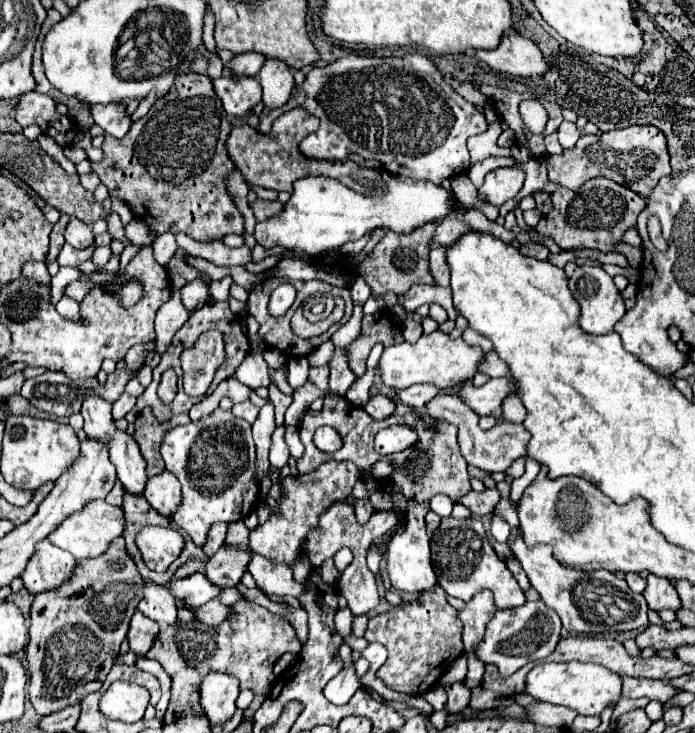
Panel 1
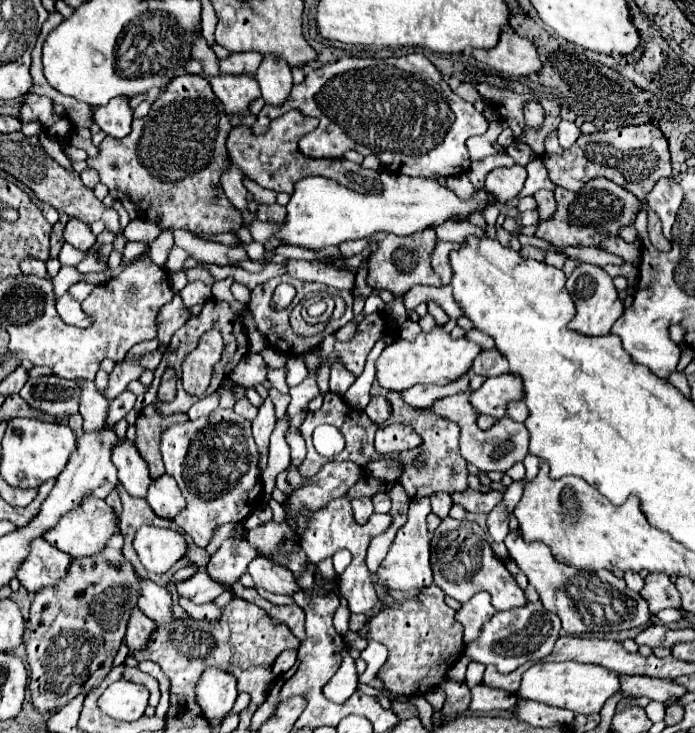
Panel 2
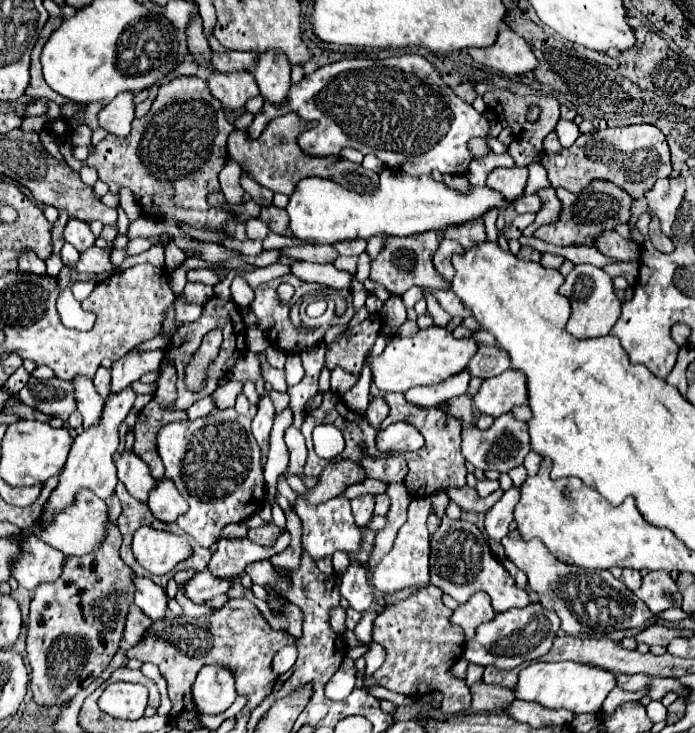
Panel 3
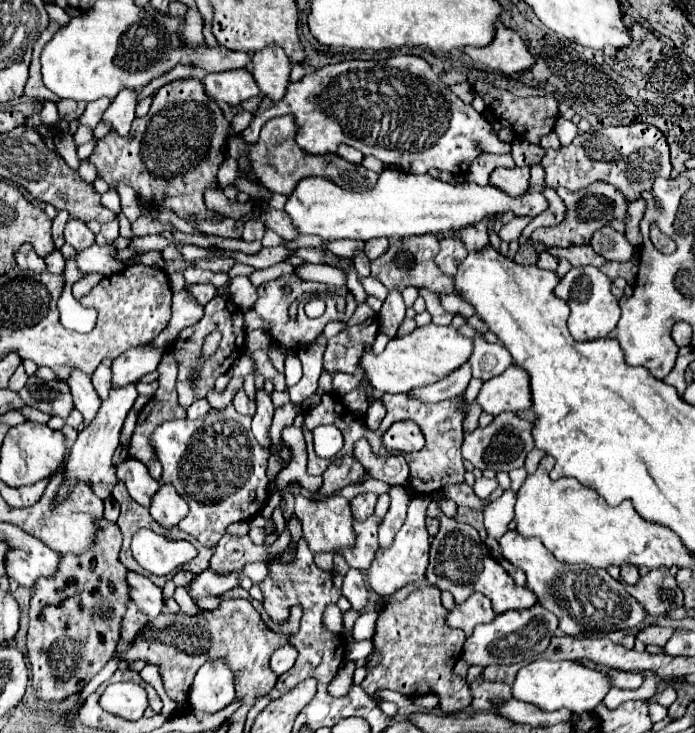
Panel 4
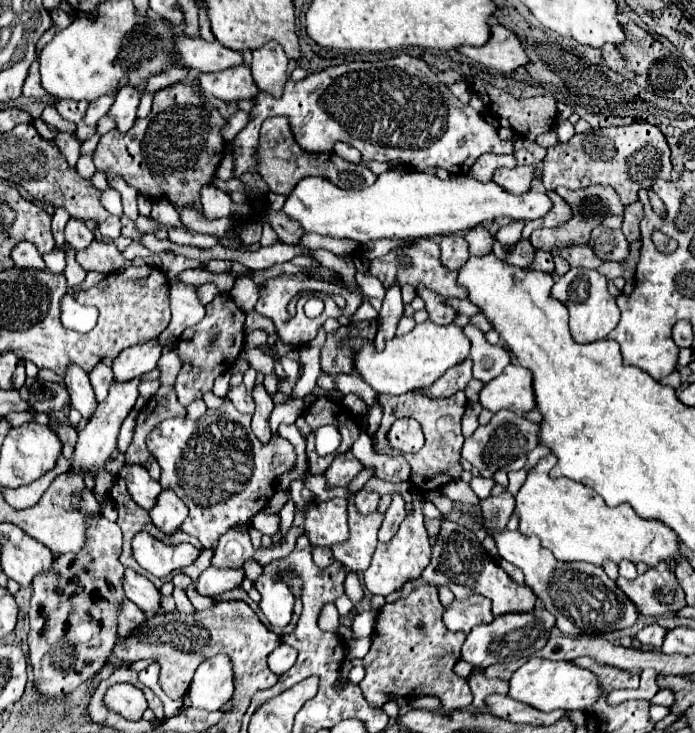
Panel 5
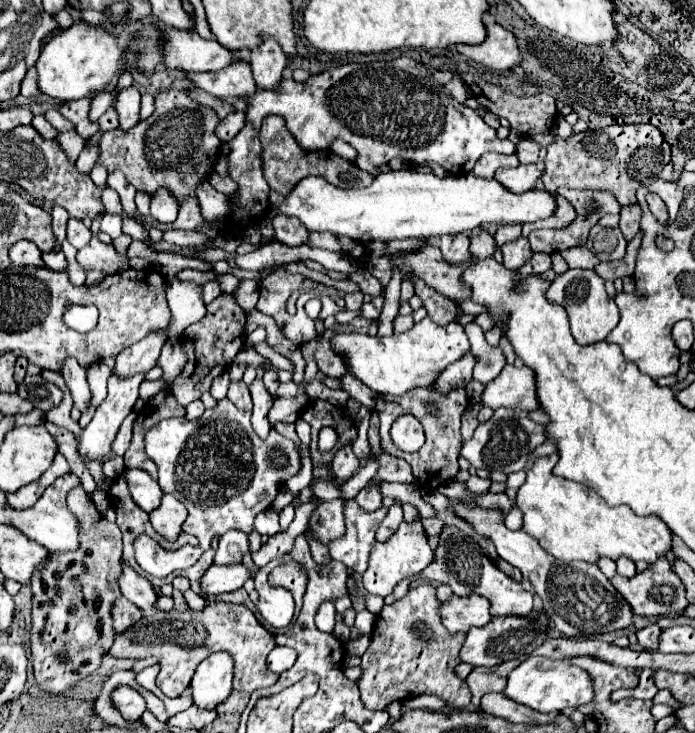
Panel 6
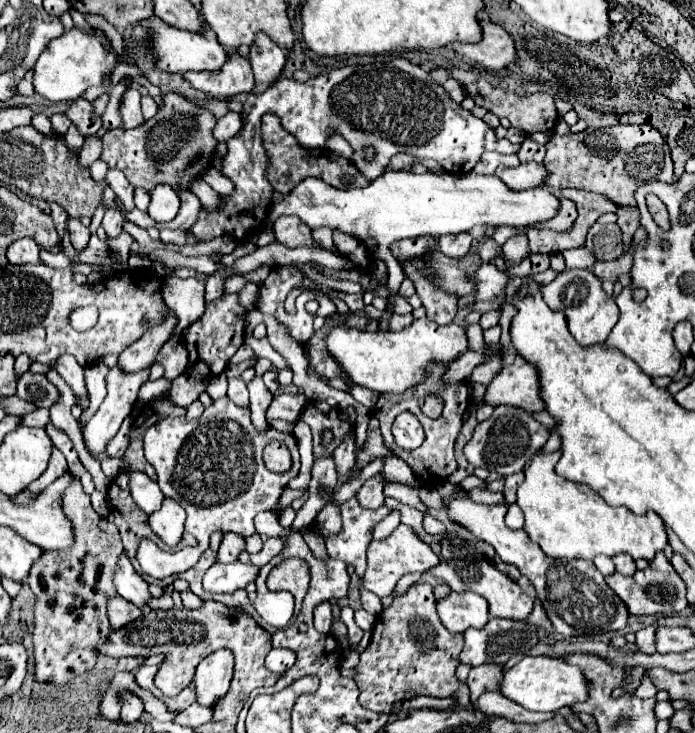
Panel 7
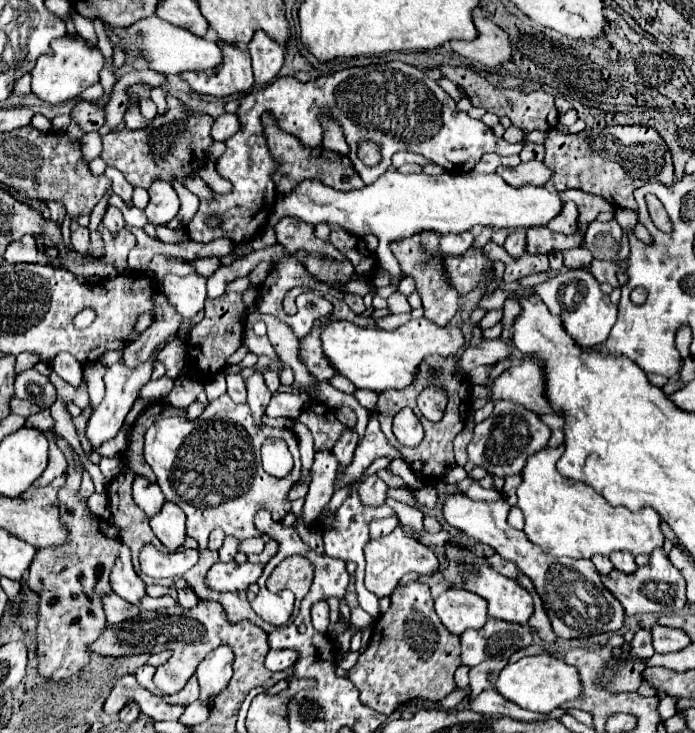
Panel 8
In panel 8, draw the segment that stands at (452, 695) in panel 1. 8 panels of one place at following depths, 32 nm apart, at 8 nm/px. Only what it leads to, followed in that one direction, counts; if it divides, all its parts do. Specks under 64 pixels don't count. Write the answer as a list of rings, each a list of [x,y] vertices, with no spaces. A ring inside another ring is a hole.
[[[410,582],[392,592],[390,608],[372,626],[366,652],[350,670],[350,680],[360,690],[360,702],[390,716],[400,704],[414,698],[442,700],[456,690],[454,672],[460,666],[460,636],[450,634],[436,616],[430,586]]]

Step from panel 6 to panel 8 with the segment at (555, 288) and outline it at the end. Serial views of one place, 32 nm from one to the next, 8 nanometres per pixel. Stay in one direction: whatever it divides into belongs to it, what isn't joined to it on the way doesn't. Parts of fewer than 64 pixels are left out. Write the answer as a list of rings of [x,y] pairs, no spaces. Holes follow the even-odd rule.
[[[566,270],[566,272],[560,272],[556,278],[544,282],[544,284],[536,284],[534,288],[524,288],[524,290],[520,288],[520,290],[516,290],[512,294],[512,298],[528,296],[532,292],[536,292],[544,300],[548,310],[552,310],[554,314],[562,316],[568,334],[582,348],[592,348],[596,344],[602,344],[608,338],[612,326],[616,324],[618,306],[612,304],[610,296],[606,296],[600,290],[600,282],[588,270]]]

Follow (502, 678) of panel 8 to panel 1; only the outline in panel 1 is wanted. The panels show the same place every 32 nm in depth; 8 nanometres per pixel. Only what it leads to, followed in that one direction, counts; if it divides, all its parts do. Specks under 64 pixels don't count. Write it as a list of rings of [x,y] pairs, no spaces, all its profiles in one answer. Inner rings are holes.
[[[550,662],[538,664],[526,676],[526,694],[540,702],[560,704],[576,710],[582,716],[600,716],[608,706],[616,706],[622,698],[622,678],[600,664],[582,662]]]

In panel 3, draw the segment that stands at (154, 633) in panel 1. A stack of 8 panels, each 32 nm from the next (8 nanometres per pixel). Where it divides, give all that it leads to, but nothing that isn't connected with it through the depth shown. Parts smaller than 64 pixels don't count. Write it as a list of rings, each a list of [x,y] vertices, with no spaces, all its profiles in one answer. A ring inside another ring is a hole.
[[[132,606],[132,608],[128,610],[128,620],[126,620],[126,628],[124,628],[124,638],[122,638],[122,642],[120,642],[122,648],[130,650],[130,648],[138,646],[138,644],[144,640],[146,632],[150,630],[150,626],[152,626],[150,618],[144,616],[144,614],[140,612],[140,608]]]

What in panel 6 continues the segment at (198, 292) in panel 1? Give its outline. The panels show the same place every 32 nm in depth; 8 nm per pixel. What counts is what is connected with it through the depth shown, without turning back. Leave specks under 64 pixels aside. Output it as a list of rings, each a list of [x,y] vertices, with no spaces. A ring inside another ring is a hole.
[[[206,282],[204,286],[202,286],[202,302],[204,304],[208,304],[212,298],[216,298],[220,294],[220,286],[218,286],[218,282]]]

